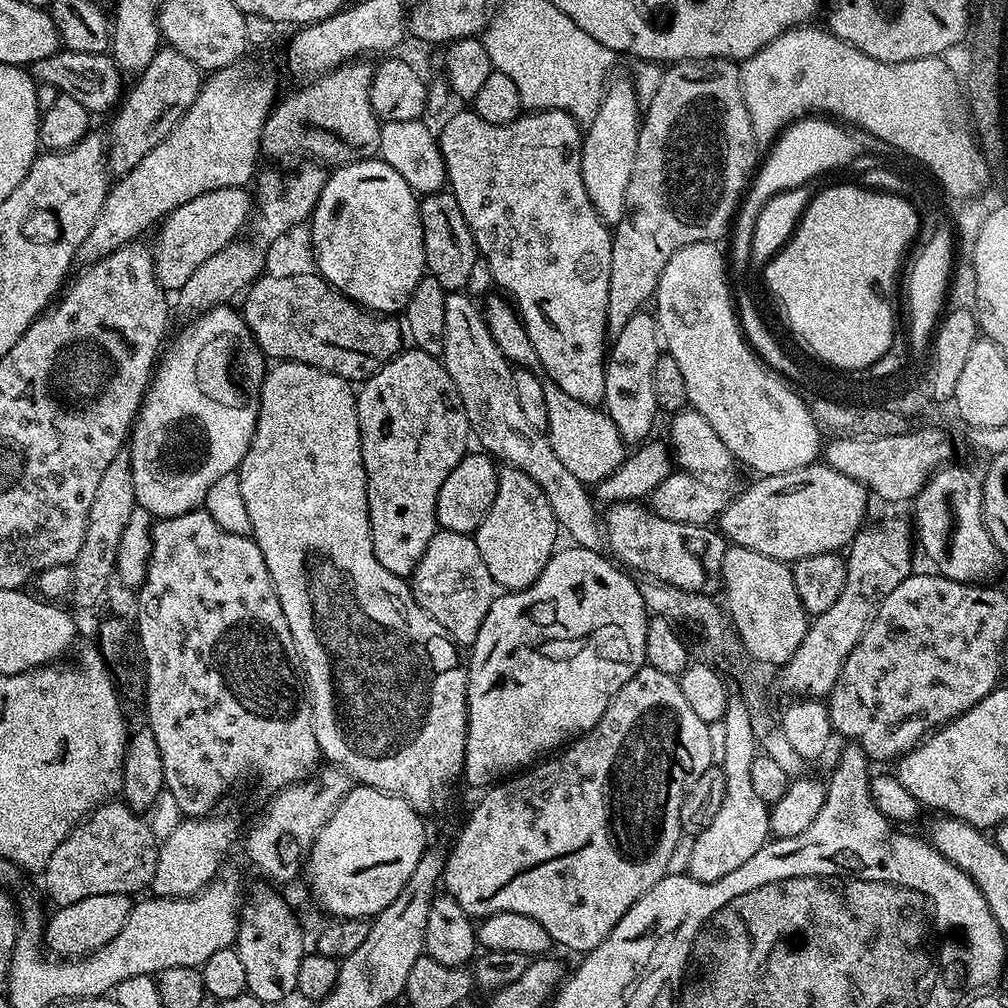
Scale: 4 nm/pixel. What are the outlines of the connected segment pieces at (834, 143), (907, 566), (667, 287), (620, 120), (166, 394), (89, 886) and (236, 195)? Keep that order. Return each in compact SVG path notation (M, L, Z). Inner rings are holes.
M801 118L795 124L788 125L769 147L773 148L769 150L768 157L765 160L763 157L762 163L757 167L734 217L734 227L730 232L730 237L732 236L730 264L733 269L736 267L740 272L749 270L751 238L754 237L755 222L758 221L758 214L762 213L762 208L770 198L774 198L780 192L807 185L810 182L807 180L812 180L815 176L830 171L831 168L840 168L855 158L858 145L853 133L843 132L839 126L841 127L839 123L828 118Z
M884 520L873 528L868 527L861 527L846 549L846 580L838 600L809 623L802 646L798 646L798 650L794 650L794 658L779 669L781 682L786 691L793 692L793 697L827 697L834 682L838 682L838 674L842 674L842 666L850 650L858 646L878 605L884 601L886 594L902 586L906 577L913 575L913 525L904 520Z
M703 240L682 246L666 262L654 297L655 318L667 355L678 362L686 381L689 405L714 426L718 438L728 447L737 461L749 464L760 476L773 476L798 470L817 463L822 452L821 425L805 403L803 395L787 379L772 371L745 340L740 326L734 292L728 288L726 256L720 253L719 243Z
M631 79L615 80L605 87L598 114L594 114L587 125L584 145L580 151L582 182L586 186L586 194L590 194L590 202L609 226L620 224L624 217L626 190L634 170L634 154L642 119L642 104L637 97L635 83Z
M213 306L185 324L188 325L184 328L184 337L169 352L167 349L163 353L130 433L128 454L136 503L153 518L197 511L210 486L214 486L218 478L226 478L226 474L239 469L254 438L260 388L266 375L266 357L237 309L235 312L232 306Z
M113 798L81 820L56 847L54 854L50 854L50 862L46 862L42 870L44 888L53 905L65 908L74 902L82 902L82 898L94 898L94 894L136 894L139 888L147 889L154 878L154 866L160 850L158 836L156 840L151 826L144 819L141 813L130 810L127 804Z
M219 188L198 198L190 198L190 202L164 217L154 243L156 277L160 287L179 290L186 286L186 278L190 278L206 258L214 258L218 250L233 243L245 231L253 211L254 200L248 188Z

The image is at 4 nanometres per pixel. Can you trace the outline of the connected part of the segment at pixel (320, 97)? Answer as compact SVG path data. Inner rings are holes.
M371 63L344 64L305 83L286 100L281 99L262 130L261 153L272 160L319 162L324 166L353 164L375 157L380 150L382 121L370 102L373 75Z

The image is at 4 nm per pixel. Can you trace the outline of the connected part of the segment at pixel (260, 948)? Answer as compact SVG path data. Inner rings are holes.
M264 892L243 905L234 947L246 970L248 992L263 1004L272 1006L296 992L298 966L306 955L306 948L304 936L296 925L296 916L282 897Z

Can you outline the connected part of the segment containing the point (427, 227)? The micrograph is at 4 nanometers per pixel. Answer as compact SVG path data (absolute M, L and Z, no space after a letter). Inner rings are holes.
M441 190L425 195L419 201L419 206L425 269L447 293L467 289L476 264L478 268L478 253L474 238L470 234L470 226L466 226L466 218L462 218L462 209L458 202L451 191Z

